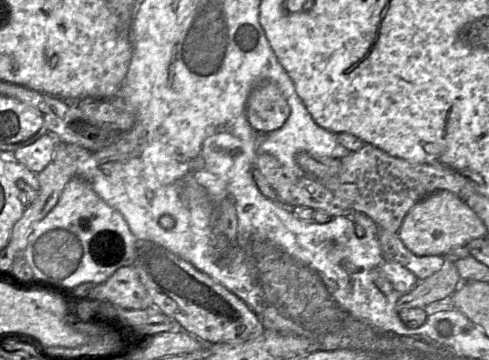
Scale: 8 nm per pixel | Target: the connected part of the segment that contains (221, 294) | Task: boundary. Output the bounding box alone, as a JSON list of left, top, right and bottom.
[132,240,265,344]

